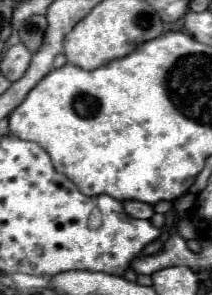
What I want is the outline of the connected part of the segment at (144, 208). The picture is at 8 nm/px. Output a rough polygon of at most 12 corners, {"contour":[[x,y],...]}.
{"contour":[[125,201],[123,207],[131,217],[151,219],[153,207],[141,201]]}

